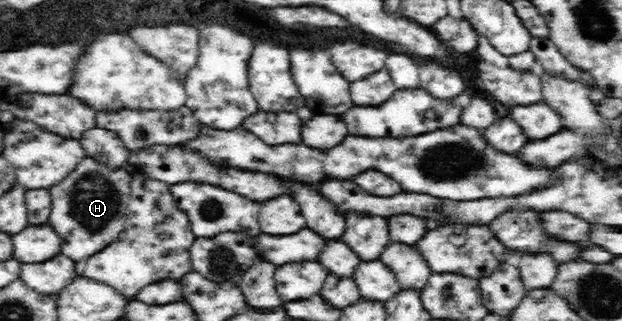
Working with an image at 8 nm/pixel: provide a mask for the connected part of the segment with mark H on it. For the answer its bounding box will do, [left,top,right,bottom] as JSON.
[49,158,133,262]

